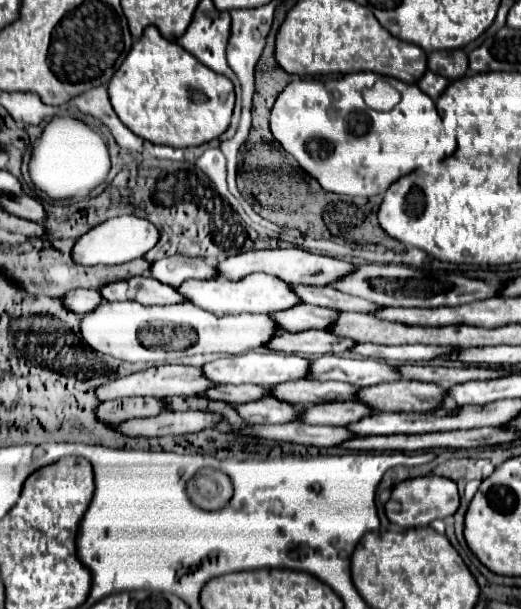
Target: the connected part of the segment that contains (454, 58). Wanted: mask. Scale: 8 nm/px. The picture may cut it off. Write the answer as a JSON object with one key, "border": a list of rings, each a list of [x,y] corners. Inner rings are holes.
{"border":[[[445,50],[439,54],[429,54],[427,56],[427,68],[435,74],[443,74],[443,78],[447,78],[449,82],[453,82],[455,78],[463,78],[469,62],[463,50]]]}

